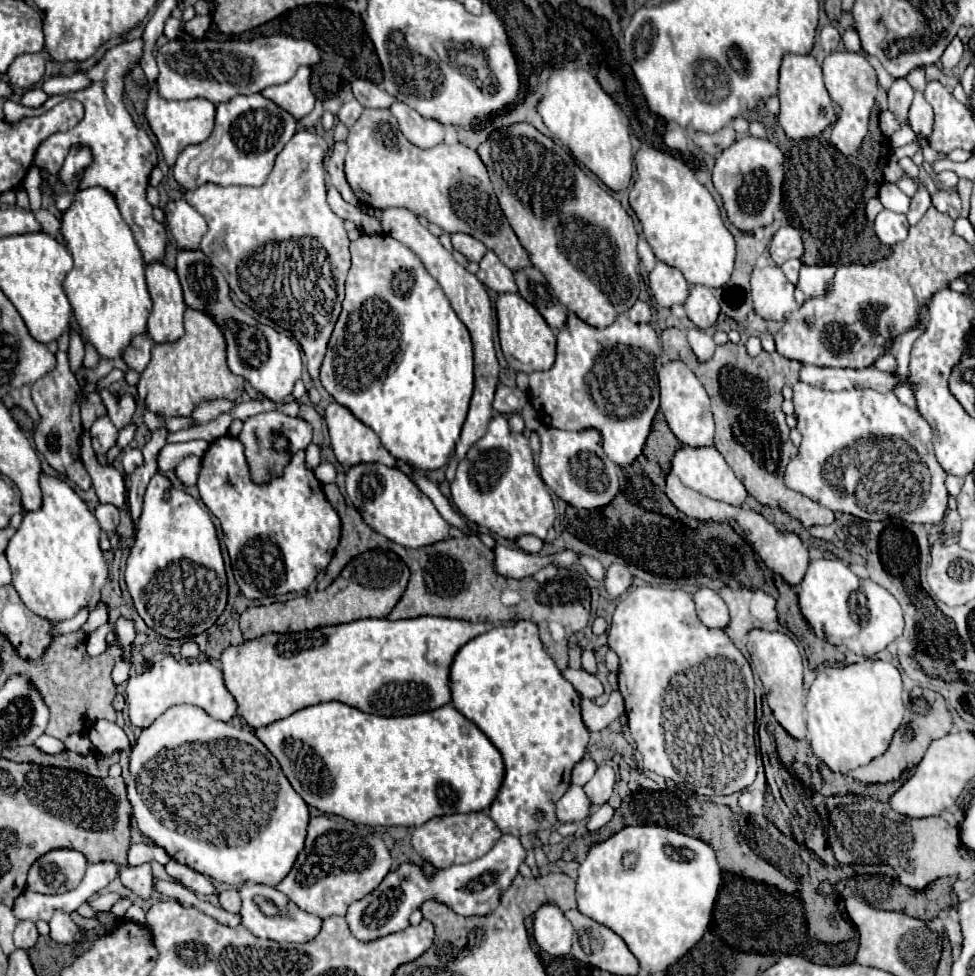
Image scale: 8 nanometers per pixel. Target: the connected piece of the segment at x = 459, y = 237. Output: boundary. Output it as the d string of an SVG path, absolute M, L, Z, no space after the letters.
M456 232L456 234L450 234L450 238L452 238L452 244L454 244L454 250L462 252L470 262L480 262L482 256L484 256L486 250L488 250L480 240L476 240L476 238L470 236L470 234L460 234L460 232Z

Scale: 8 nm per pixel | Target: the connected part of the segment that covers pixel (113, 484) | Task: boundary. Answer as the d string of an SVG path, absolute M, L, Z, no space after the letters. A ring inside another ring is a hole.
M84 430L80 443L80 456L86 472L92 478L92 486L96 496L104 504L122 506L124 504L124 476L114 466L102 466L99 462L91 443L89 431Z

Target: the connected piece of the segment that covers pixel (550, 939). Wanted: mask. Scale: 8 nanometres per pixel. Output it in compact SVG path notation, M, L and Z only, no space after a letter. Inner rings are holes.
M540 904L534 912L534 940L552 956L568 956L574 928L564 912L554 904Z

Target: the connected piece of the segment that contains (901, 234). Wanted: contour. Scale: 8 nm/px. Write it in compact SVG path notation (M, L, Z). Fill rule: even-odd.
M882 210L876 216L874 230L876 230L876 236L880 238L882 244L894 246L908 236L908 222L906 222L904 214L896 214L892 210Z

